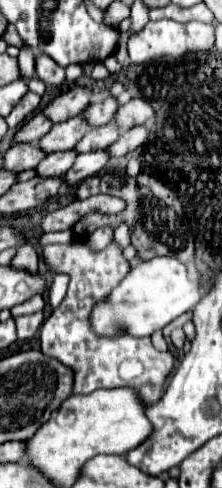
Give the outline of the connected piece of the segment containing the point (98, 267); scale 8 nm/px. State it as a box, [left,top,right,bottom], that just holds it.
[40,238,174,406]

